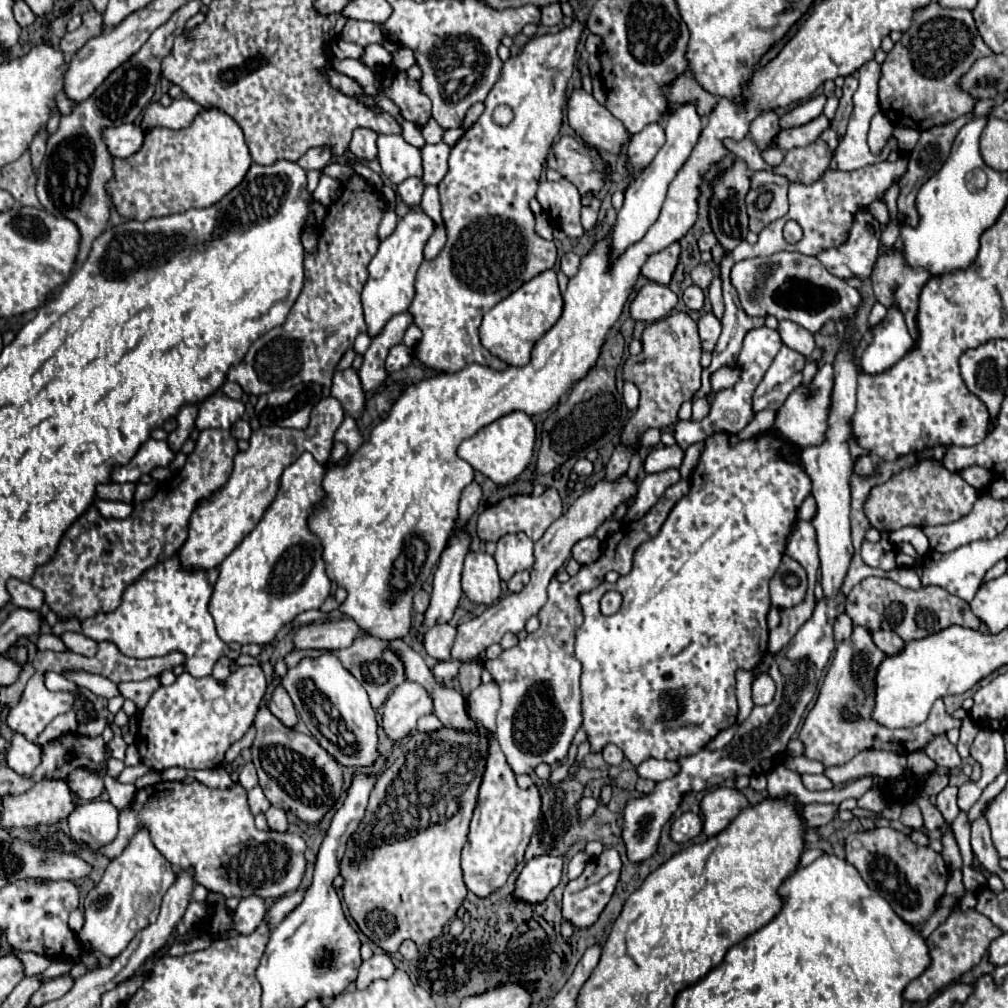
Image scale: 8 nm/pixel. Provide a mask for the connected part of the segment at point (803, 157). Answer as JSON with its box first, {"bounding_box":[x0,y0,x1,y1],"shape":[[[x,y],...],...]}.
{"bounding_box":[765,139,831,183],"shape":[[[817,139],[805,147],[795,147],[787,151],[785,161],[779,167],[765,167],[767,171],[775,171],[779,175],[785,175],[789,181],[801,181],[801,183],[813,183],[817,181],[825,169],[829,167],[831,153],[823,139]]]}

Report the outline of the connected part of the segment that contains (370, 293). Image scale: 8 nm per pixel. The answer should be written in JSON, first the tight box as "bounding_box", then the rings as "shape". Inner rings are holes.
{"bounding_box":[363,209,435,337],"shape":[[[411,209],[403,219],[399,219],[397,229],[381,241],[377,255],[369,263],[369,281],[363,289],[363,312],[367,321],[367,331],[371,337],[381,333],[383,325],[397,313],[407,311],[413,295],[415,295],[415,273],[423,263],[423,247],[431,237],[435,223],[429,215],[419,209]]]}

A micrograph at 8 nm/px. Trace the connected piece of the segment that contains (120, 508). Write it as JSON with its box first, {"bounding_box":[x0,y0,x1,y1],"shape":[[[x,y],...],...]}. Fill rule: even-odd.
{"bounding_box":[95,499,133,519],"shape":[[[97,499],[95,505],[97,505],[99,513],[103,517],[107,517],[107,519],[109,517],[111,519],[127,519],[131,515],[131,511],[133,511],[133,507],[129,503],[115,503],[115,501],[101,501],[101,499]]]}

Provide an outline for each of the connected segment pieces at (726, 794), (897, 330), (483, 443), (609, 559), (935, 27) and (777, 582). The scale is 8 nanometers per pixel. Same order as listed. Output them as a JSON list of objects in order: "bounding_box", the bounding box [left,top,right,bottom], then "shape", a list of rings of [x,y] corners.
[{"bounding_box":[701,787,749,837],"shape":[[[719,787],[715,791],[711,791],[709,795],[705,795],[705,799],[701,801],[701,809],[703,809],[703,833],[707,837],[717,835],[719,831],[723,831],[739,813],[741,809],[749,807],[749,801],[745,799],[745,795],[741,795],[737,789],[729,789],[729,787]]]},{"bounding_box":[863,307,915,375],"shape":[[[891,307],[887,311],[887,317],[875,327],[873,343],[863,353],[863,371],[869,375],[887,371],[887,367],[893,367],[899,359],[903,359],[903,355],[907,355],[913,345],[915,341],[907,333],[901,311]]]},{"bounding_box":[459,411,535,485],"shape":[[[515,411],[509,413],[491,425],[483,427],[475,437],[463,441],[459,445],[459,457],[465,459],[475,471],[481,471],[487,475],[493,483],[497,485],[507,485],[513,483],[529,465],[533,457],[533,447],[535,447],[535,425],[529,415]]]},{"bounding_box":[483,481,689,775],"shape":[[[689,481],[671,485],[643,519],[623,523],[621,529],[605,541],[603,555],[595,563],[583,565],[581,571],[567,583],[553,579],[547,589],[549,599],[537,615],[541,627],[515,647],[505,649],[497,659],[487,659],[483,663],[501,689],[501,709],[497,713],[495,739],[499,741],[501,751],[505,753],[515,775],[531,775],[539,763],[557,763],[561,757],[565,759],[569,745],[581,727],[581,661],[575,657],[575,633],[583,623],[579,595],[599,587],[609,571],[627,575],[633,567],[637,547],[661,531],[667,515],[675,503],[689,493],[689,489]]]},{"bounding_box":[879,3,991,131],"shape":[[[929,3],[913,13],[913,25],[887,53],[881,65],[879,105],[881,113],[897,127],[927,131],[935,125],[951,123],[965,113],[973,113],[977,99],[959,87],[959,79],[971,65],[991,55],[991,49],[977,33],[971,11],[945,9],[939,3]]]},{"bounding_box":[771,555,807,609],"shape":[[[783,555],[781,565],[777,567],[771,583],[771,603],[779,609],[793,607],[803,601],[807,591],[807,573],[803,567],[791,559],[789,555]]]}]

